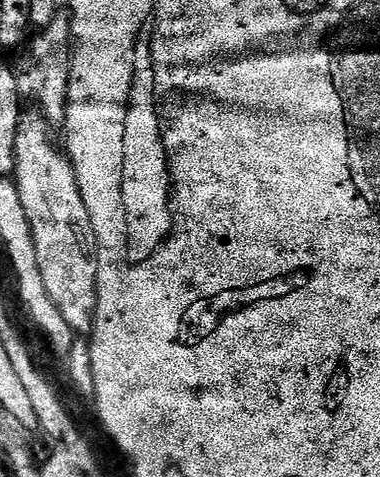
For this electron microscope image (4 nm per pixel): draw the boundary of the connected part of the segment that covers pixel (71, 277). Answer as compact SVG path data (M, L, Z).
M33 114L23 118L16 137L16 182L20 201L34 234L48 297L52 297L64 321L68 321L75 333L90 333L94 330L94 311L98 307L100 235L90 220L88 205L84 205L74 164L67 152L50 140L51 124L41 114Z

